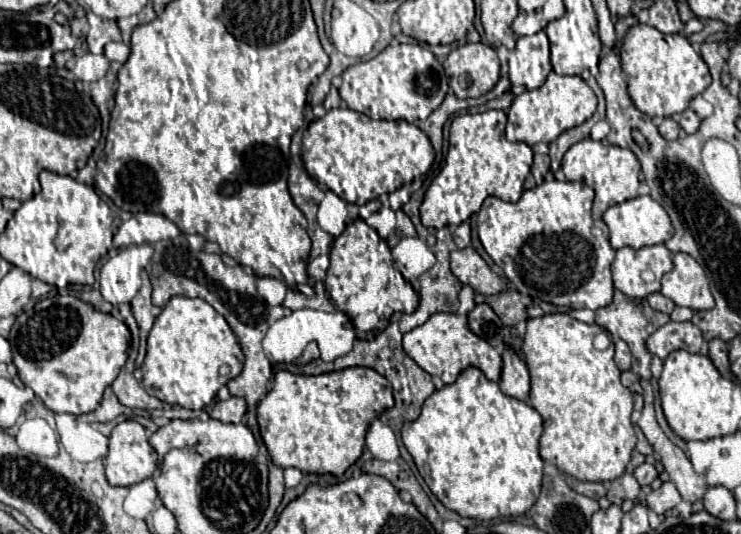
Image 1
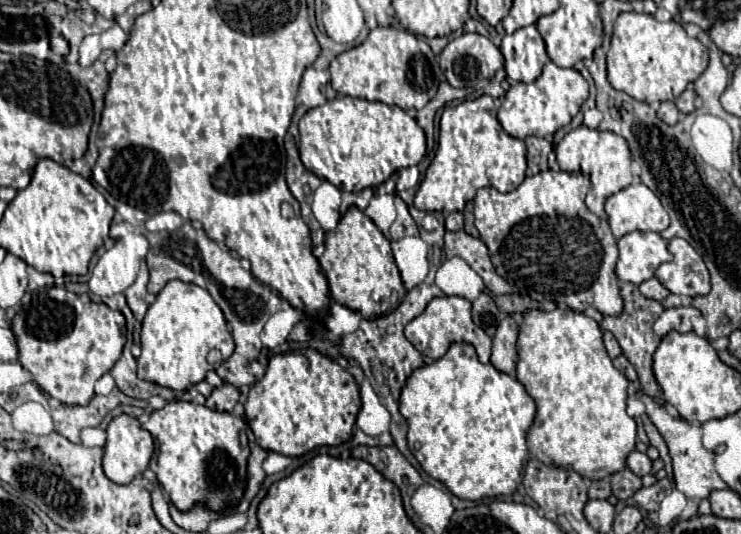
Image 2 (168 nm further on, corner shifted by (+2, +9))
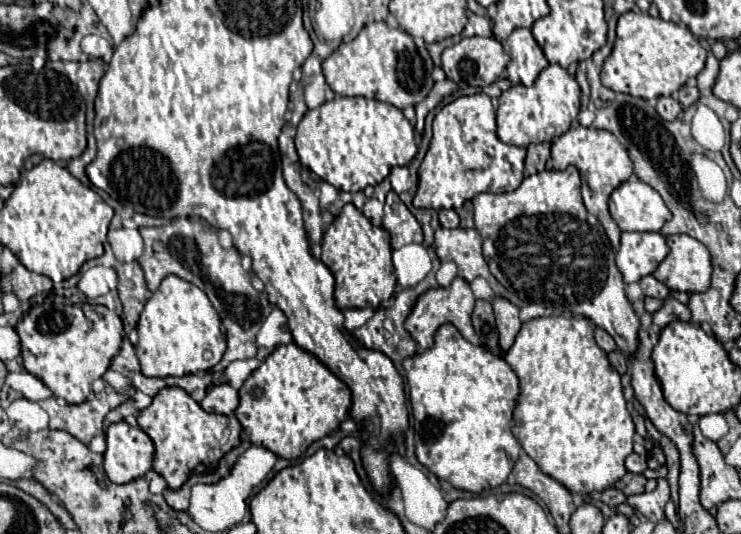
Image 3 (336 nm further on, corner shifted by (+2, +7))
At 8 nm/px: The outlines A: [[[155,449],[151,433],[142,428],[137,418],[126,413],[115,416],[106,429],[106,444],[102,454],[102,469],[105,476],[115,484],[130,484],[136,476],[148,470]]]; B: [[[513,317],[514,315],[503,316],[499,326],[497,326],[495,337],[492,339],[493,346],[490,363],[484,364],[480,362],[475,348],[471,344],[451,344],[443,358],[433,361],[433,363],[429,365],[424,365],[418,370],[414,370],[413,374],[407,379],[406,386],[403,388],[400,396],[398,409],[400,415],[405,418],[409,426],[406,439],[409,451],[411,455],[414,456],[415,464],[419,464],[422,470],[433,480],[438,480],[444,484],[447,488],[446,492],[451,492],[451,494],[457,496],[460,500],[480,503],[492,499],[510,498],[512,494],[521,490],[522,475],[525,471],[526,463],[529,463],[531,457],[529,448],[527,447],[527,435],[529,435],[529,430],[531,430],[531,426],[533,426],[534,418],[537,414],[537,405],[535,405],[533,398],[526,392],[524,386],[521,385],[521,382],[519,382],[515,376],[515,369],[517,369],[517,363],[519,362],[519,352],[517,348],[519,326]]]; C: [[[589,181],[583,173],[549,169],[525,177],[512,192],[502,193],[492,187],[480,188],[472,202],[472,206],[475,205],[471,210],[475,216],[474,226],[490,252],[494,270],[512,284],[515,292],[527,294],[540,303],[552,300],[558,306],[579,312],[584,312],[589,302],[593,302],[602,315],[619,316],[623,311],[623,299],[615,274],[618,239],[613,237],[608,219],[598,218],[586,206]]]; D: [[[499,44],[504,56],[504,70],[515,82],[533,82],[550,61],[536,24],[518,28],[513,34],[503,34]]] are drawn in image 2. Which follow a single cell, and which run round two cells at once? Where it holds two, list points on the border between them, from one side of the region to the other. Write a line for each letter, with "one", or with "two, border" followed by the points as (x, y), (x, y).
A: one
B: two, border (489, 363), (492, 363), (505, 373), (514, 375)
C: one
D: one

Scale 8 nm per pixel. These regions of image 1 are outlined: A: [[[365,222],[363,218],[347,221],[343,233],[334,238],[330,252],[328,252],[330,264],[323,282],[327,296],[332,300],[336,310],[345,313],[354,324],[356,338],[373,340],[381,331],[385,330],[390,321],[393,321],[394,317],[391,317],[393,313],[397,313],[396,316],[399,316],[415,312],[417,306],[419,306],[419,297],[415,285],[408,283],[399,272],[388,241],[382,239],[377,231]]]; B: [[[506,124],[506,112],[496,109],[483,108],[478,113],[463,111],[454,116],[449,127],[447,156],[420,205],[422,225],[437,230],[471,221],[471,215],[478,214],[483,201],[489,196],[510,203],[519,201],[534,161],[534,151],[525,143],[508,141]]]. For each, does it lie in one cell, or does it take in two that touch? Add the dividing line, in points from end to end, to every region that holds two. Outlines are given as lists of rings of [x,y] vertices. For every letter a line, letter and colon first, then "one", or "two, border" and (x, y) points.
A: one
B: one

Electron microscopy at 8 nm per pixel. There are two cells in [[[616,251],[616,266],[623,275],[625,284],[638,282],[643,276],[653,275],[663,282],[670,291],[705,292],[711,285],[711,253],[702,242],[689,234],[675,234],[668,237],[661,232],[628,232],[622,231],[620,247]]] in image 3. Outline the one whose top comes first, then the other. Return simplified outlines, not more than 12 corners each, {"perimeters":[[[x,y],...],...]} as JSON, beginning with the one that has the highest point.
{"perimeters":[[[622,231],[625,284],[652,275],[669,250],[661,232]],[[689,234],[666,237],[653,276],[670,291],[705,292],[711,253]]]}

